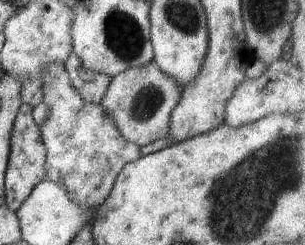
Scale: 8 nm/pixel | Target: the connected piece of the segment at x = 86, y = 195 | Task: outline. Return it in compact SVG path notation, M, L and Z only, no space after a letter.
M59 62L46 65L43 70L43 91L44 102L50 106L50 117L41 129L41 139L44 143L47 157L45 171L47 179L61 182L66 188L67 193L79 205L98 209L113 189L115 180L124 167L135 160L141 158L140 148L134 143L125 141L114 126L111 118L103 111L98 104L88 104L73 88L69 81L69 75L64 66Z

